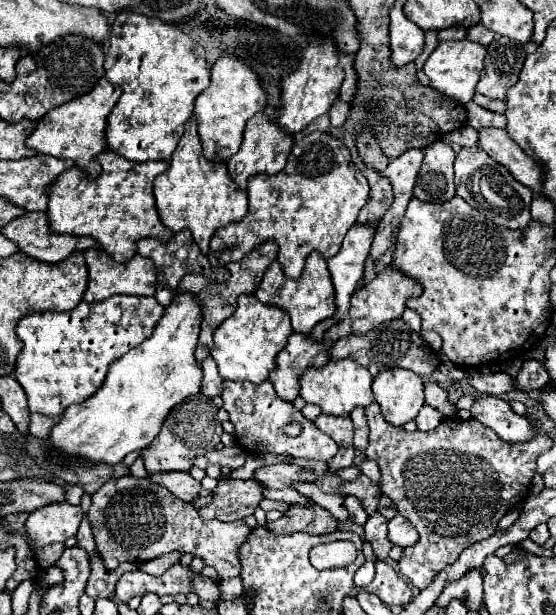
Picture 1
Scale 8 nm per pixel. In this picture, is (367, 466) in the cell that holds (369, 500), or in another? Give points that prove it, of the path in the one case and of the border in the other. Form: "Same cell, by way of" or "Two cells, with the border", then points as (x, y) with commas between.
Two cells, with the border (363, 474), (367, 475), (370, 478), (370, 481), (372, 481), (372, 483), (374, 483), (375, 486), (379, 486)

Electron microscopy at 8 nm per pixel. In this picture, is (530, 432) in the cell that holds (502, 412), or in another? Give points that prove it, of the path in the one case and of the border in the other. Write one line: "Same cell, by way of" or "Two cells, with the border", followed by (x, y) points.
Same cell, by way of (518, 422)

